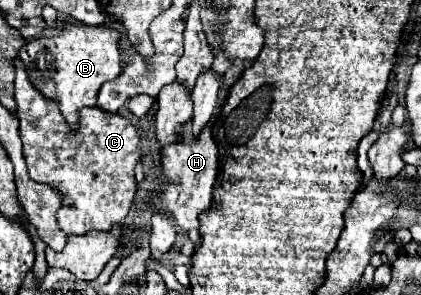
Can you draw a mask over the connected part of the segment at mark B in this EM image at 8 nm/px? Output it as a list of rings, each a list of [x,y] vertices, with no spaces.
[[[66,24],[64,30],[56,28],[46,38],[24,44],[18,56],[32,86],[44,98],[56,102],[64,120],[72,126],[72,130],[76,130],[80,110],[86,106],[96,106],[100,86],[108,80],[114,80],[122,70],[118,40],[120,34],[116,30],[108,30],[106,26]]]

